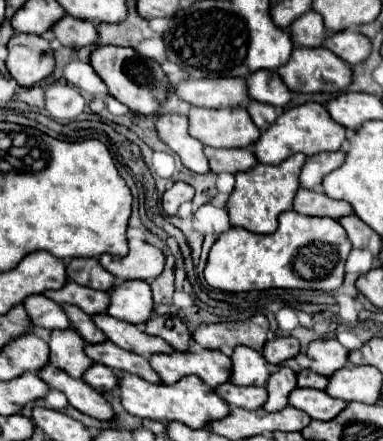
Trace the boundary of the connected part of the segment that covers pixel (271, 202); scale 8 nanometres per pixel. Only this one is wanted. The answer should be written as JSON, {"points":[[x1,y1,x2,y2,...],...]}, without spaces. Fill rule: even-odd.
{"points":[[293,154,277,166,255,164,251,170,235,174,235,188,227,200,229,222,233,228,245,228,253,234,273,234,277,230,277,216,293,208,295,192,299,190,299,172,305,164,305,154]]}

